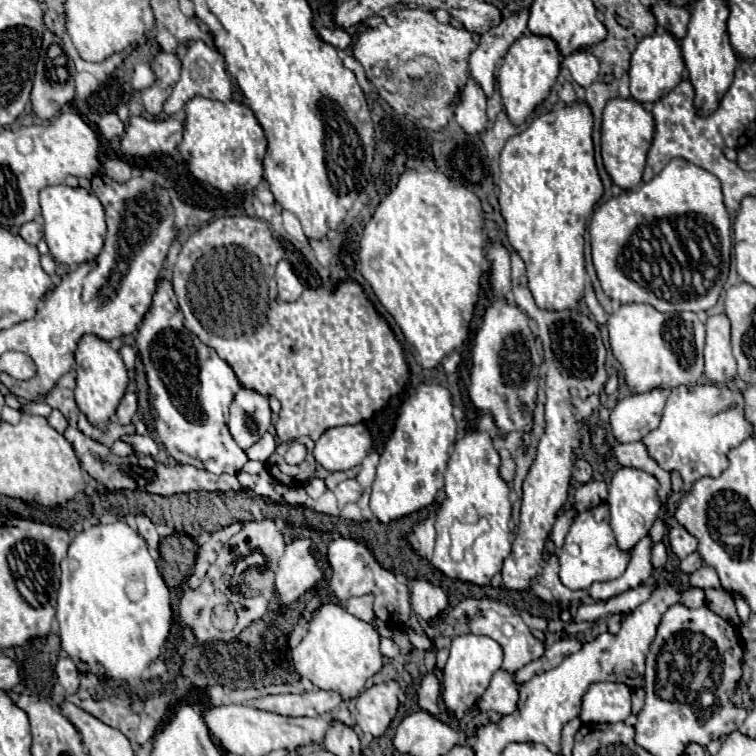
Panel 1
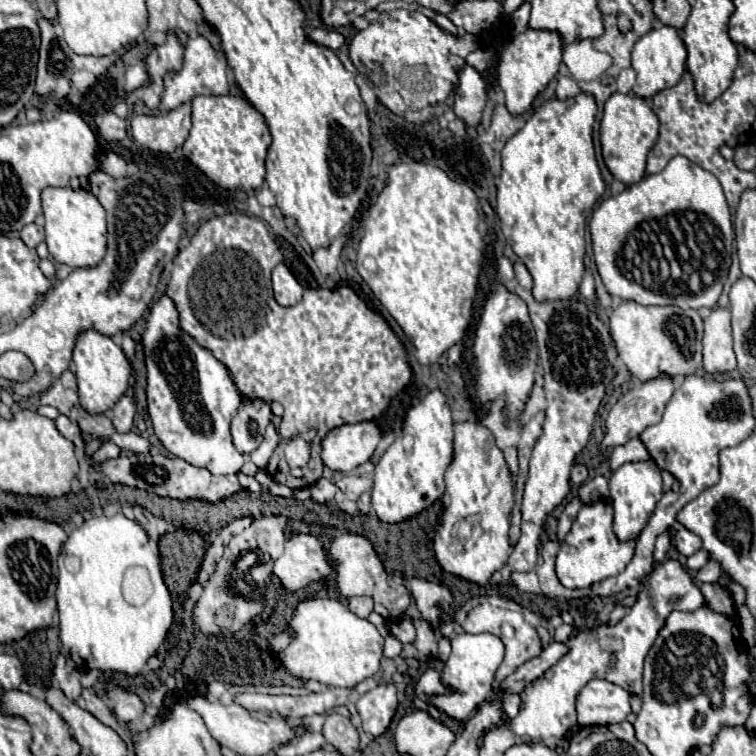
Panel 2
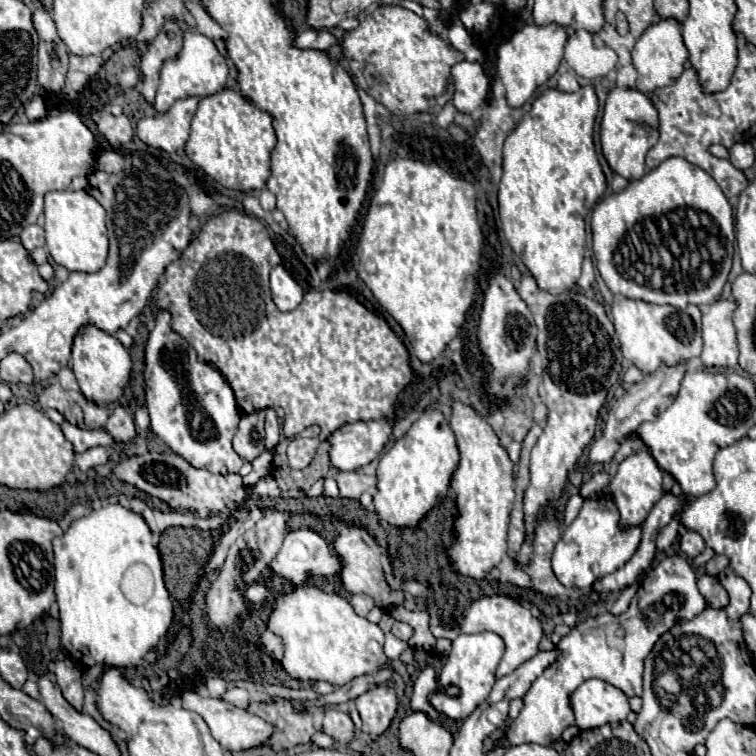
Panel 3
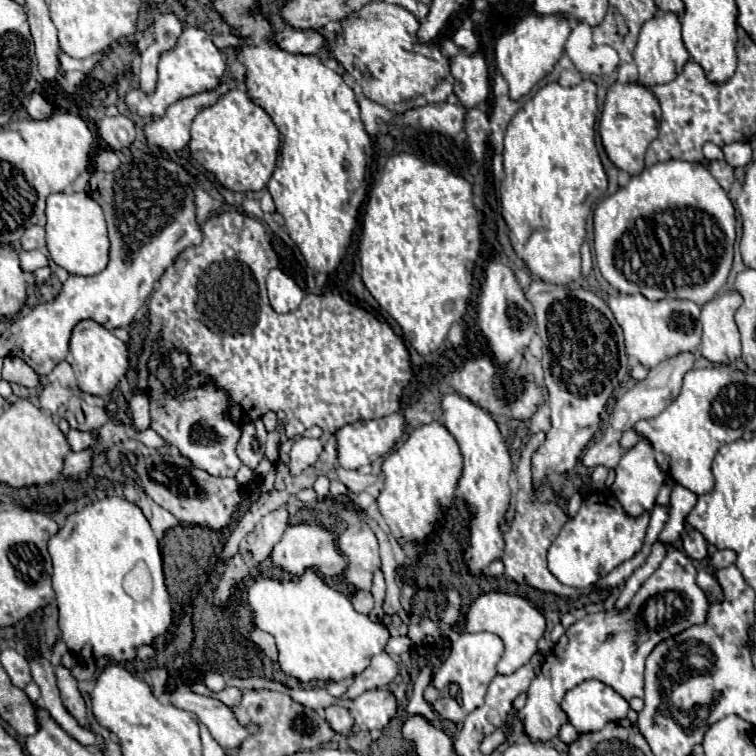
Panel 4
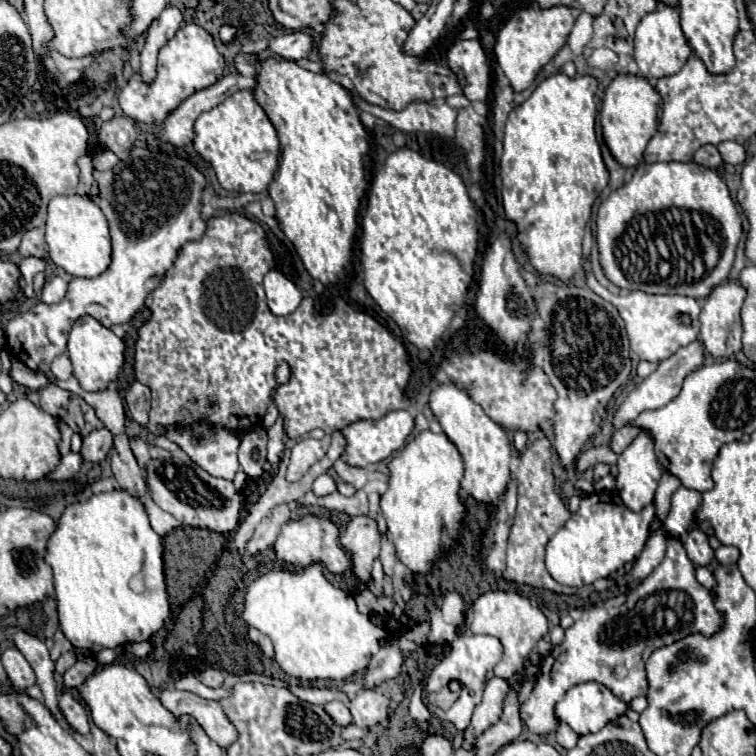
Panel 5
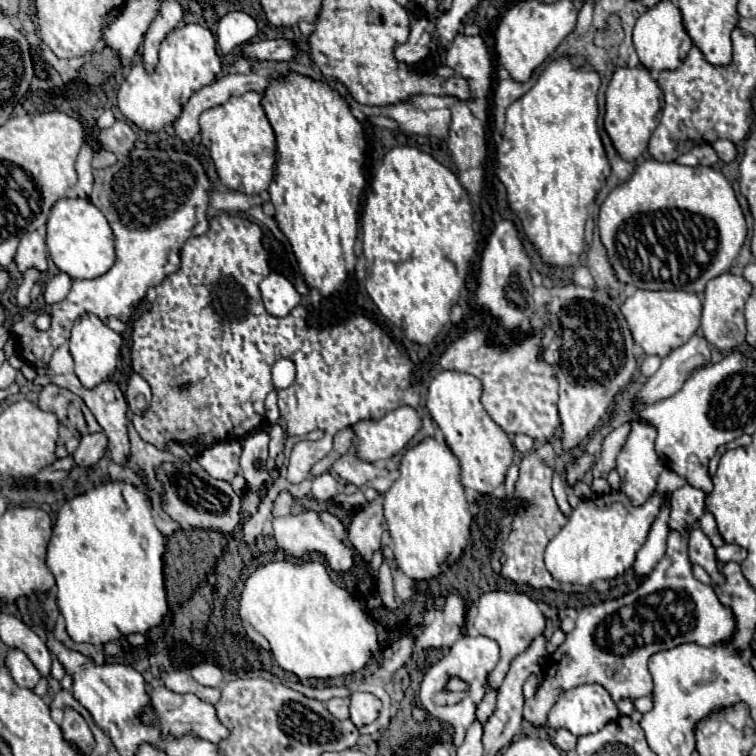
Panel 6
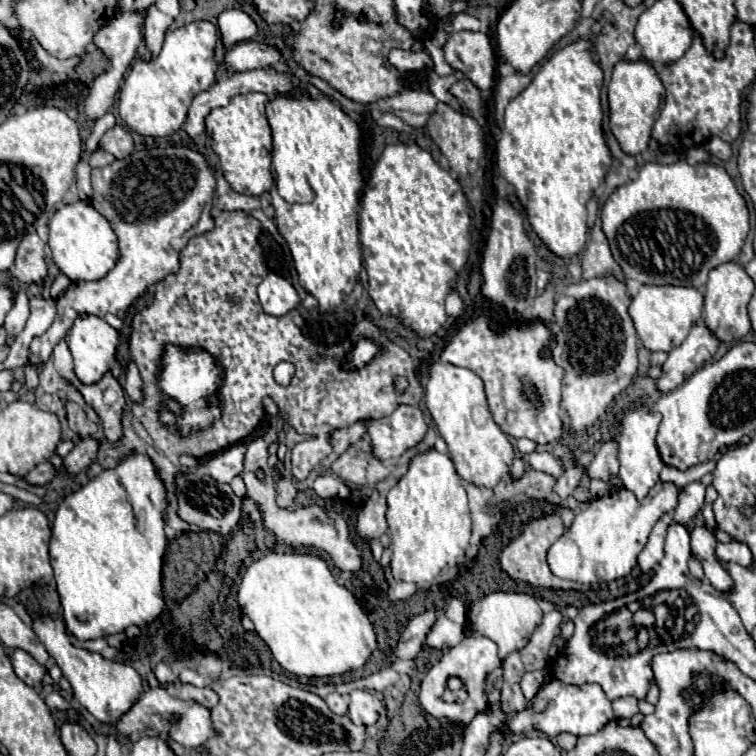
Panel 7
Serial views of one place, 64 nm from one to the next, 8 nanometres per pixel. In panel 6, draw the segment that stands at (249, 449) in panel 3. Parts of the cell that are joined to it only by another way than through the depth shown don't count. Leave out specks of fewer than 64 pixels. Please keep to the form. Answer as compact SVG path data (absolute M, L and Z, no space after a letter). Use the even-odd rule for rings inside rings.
M254 430L242 440L240 468L248 482L248 486L260 492L268 480L268 472L264 470L264 462L268 460L268 434L264 430Z

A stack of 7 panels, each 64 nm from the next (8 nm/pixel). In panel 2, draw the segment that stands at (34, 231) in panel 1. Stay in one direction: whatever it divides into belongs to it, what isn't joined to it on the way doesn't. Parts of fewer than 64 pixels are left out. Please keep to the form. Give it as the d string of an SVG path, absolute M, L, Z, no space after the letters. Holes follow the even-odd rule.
M28 224L20 230L20 238L28 248L36 248L44 240L44 228L38 224Z

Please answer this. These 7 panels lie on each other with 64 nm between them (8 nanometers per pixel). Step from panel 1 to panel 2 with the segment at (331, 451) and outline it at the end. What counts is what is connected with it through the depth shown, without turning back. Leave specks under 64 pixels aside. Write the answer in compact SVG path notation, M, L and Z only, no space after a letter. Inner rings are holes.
M374 422L344 424L322 438L320 458L330 470L350 472L356 466L368 462L380 438L382 432Z

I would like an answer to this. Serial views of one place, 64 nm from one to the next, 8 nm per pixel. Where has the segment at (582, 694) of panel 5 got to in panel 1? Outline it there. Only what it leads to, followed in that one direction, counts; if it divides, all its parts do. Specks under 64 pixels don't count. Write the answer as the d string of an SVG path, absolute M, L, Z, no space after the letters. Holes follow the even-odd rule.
M596 682L582 700L582 722L622 722L630 716L632 690L618 682Z

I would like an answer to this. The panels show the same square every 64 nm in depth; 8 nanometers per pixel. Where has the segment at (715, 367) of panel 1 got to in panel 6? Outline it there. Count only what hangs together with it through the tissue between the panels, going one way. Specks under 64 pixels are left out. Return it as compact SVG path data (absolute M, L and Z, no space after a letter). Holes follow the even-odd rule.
M724 274L716 280L710 280L704 290L704 310L702 310L702 334L708 340L710 346L718 348L720 352L732 352L736 350L746 336L744 328L744 302L748 298L748 292L752 292L752 286L742 276Z

